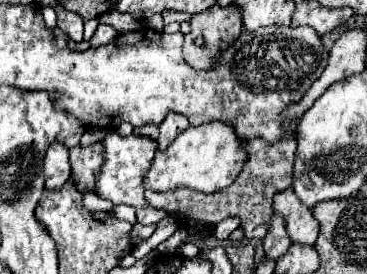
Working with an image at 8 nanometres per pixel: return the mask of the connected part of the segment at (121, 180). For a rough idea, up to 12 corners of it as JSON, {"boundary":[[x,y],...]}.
{"boundary":[[107,133],[97,195],[131,205],[137,223],[163,219],[143,195],[157,141]]}

